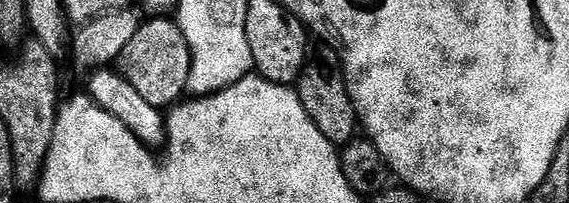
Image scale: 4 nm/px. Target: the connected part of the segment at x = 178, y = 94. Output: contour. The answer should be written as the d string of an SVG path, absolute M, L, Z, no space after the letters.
M151 17L140 22L137 33L133 33L133 41L125 45L117 60L119 74L149 101L149 105L160 109L170 108L184 98L187 91L190 71L190 47L182 35L176 20L171 17Z

